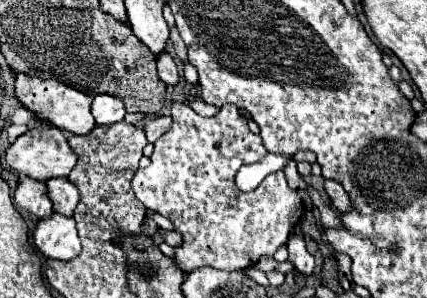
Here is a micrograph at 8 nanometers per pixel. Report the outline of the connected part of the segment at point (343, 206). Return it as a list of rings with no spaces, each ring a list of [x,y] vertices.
[[[325,181],[325,191],[327,191],[327,195],[329,195],[333,207],[335,207],[339,213],[351,211],[349,193],[341,187],[341,183],[337,183],[337,181]]]

